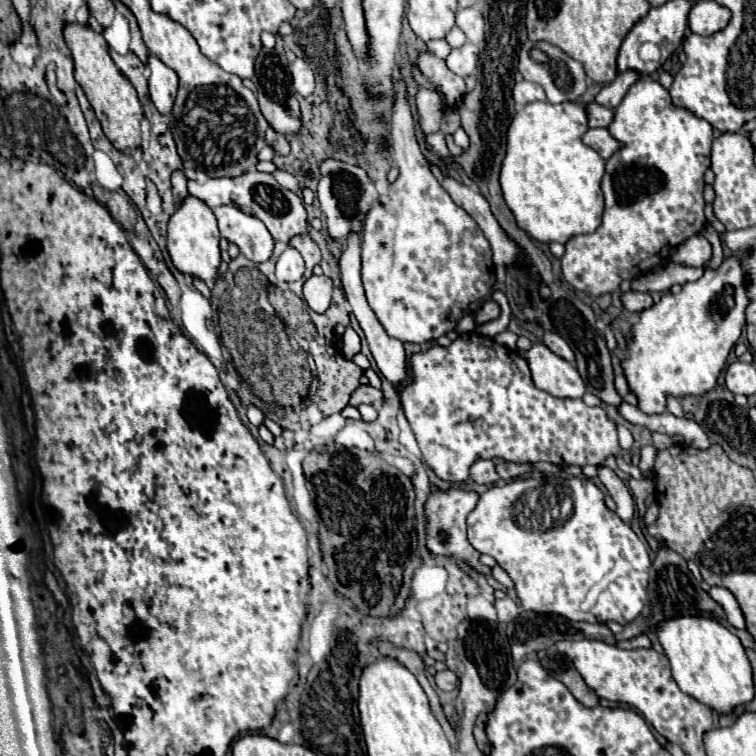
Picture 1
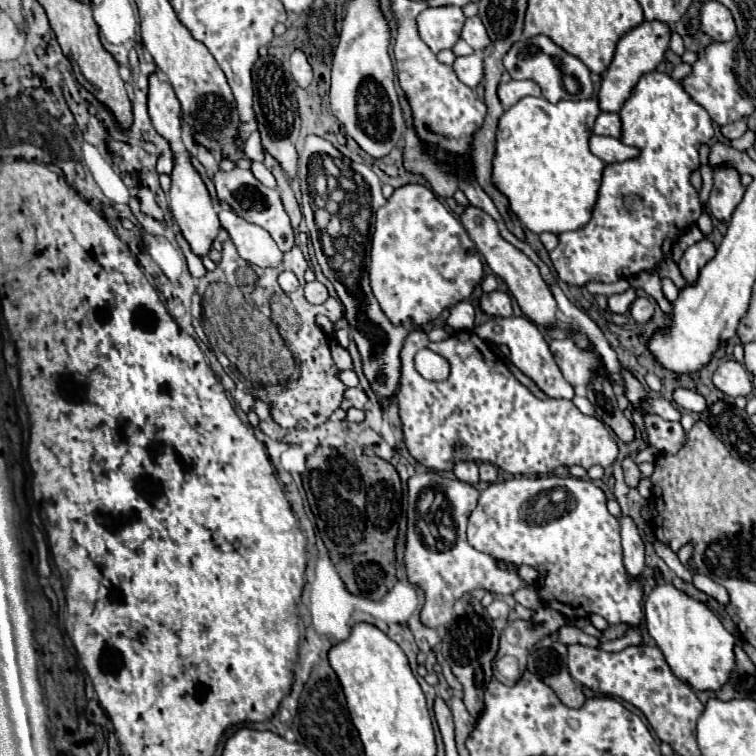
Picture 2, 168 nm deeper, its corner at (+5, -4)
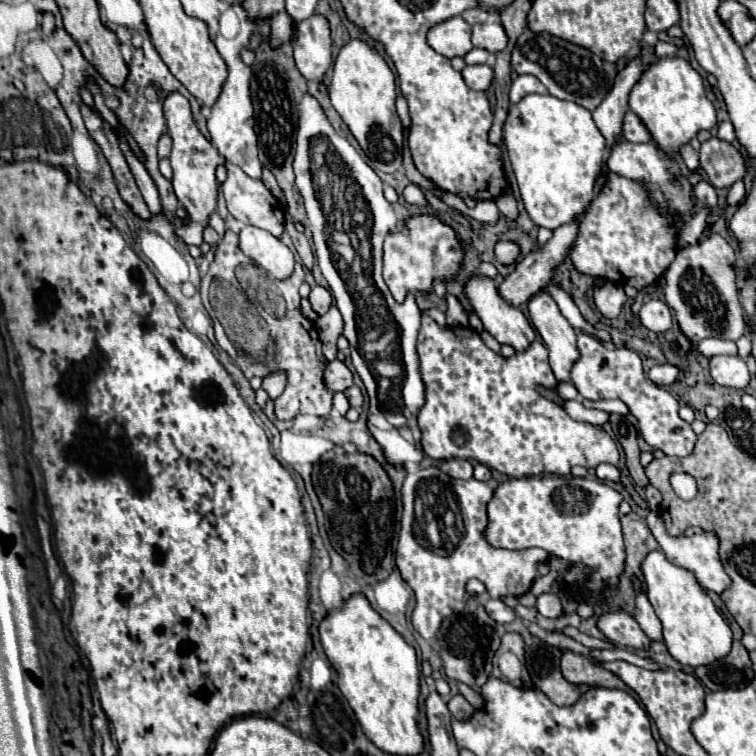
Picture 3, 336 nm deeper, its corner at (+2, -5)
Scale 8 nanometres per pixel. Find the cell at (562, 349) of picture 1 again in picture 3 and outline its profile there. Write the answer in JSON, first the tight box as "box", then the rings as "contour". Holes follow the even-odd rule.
{"box":[570,332,696,458],"contour":[[[580,332],[578,334],[578,352],[580,352],[580,358],[574,362],[572,366],[572,372],[570,372],[570,380],[572,384],[576,386],[576,390],[584,396],[584,398],[590,398],[590,400],[602,400],[602,398],[620,398],[628,408],[630,408],[630,414],[638,420],[638,430],[642,434],[642,438],[652,446],[652,448],[658,448],[662,450],[666,456],[678,456],[678,458],[684,458],[684,456],[690,456],[692,450],[694,450],[694,444],[696,444],[696,434],[694,430],[690,428],[688,422],[684,422],[680,416],[678,416],[678,400],[666,390],[666,388],[660,388],[656,386],[642,370],[642,360],[640,356],[634,352],[634,350],[628,350],[628,348],[612,348],[612,346],[604,346],[598,338],[590,336],[590,334],[584,334]]]}

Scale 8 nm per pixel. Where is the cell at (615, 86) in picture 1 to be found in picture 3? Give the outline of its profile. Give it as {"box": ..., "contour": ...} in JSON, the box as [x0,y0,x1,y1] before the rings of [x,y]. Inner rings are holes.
{"box":[504,94,606,230],"contour":[[[528,94],[522,98],[522,102],[510,106],[508,118],[504,122],[504,146],[520,188],[524,208],[536,226],[556,230],[578,220],[588,210],[596,196],[596,182],[602,174],[602,162],[606,156],[606,140],[594,124],[590,110],[550,94]]]}

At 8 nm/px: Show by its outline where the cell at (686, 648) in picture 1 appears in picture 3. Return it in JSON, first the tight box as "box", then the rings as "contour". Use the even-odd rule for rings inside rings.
{"box":[642,552,732,666],"contour":[[[650,552],[642,562],[646,594],[662,622],[662,636],[670,656],[684,666],[708,666],[726,658],[732,648],[732,630],[712,604],[710,596],[700,588],[694,574],[666,560],[662,552]]]}

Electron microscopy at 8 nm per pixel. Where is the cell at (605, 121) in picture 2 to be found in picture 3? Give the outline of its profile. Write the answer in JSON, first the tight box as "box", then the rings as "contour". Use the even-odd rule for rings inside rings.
{"box":[622,110,650,142],"contour":[[[628,110],[624,116],[624,124],[622,124],[622,138],[626,138],[628,142],[650,142],[650,134],[648,130],[642,126],[640,118]]]}

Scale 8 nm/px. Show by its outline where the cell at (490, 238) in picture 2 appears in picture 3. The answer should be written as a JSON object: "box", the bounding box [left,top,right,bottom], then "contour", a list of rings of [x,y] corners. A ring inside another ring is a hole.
{"box":[528,290,578,382],"contour":[[[540,290],[530,298],[528,316],[550,350],[550,366],[556,380],[570,382],[570,366],[578,358],[574,328],[562,316],[560,308],[546,290]]]}

